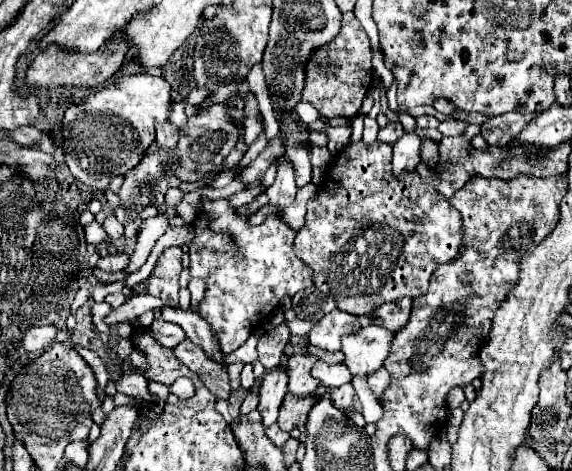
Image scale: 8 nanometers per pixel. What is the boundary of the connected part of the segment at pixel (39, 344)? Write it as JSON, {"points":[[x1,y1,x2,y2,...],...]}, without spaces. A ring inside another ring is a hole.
{"points":[[50,325,50,327,30,327,22,337,22,347,26,351,44,353,56,341,56,335,58,335,58,327,54,327,54,325]]}

